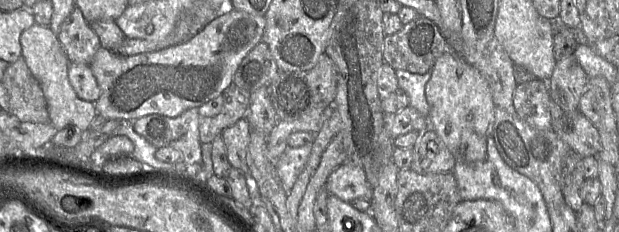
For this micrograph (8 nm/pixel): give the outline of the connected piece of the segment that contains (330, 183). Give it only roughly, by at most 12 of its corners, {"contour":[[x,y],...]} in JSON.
{"contour":[[345,161],[325,187],[347,203],[371,202],[373,188],[363,167]]}

